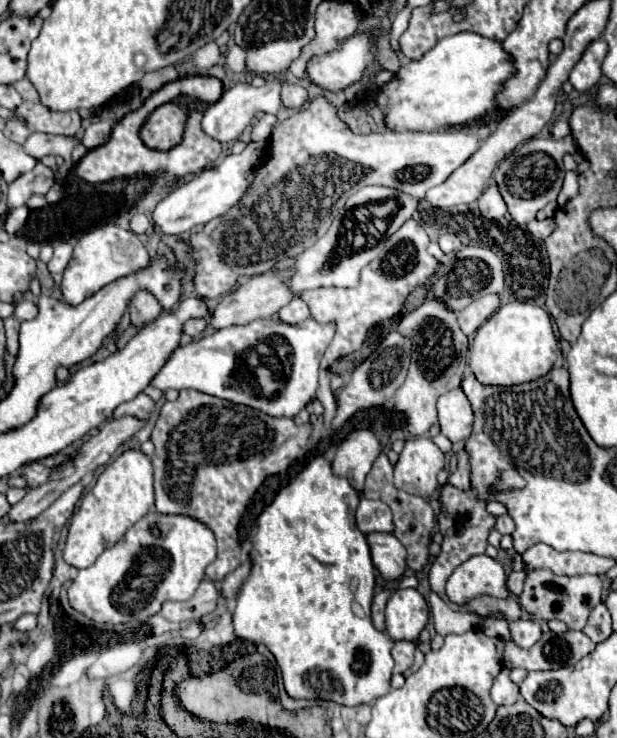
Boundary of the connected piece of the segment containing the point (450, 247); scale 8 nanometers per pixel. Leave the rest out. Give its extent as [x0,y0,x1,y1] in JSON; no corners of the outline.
[439,234,461,254]

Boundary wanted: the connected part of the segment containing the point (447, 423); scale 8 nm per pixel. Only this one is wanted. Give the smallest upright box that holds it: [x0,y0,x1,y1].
[437,388,473,444]

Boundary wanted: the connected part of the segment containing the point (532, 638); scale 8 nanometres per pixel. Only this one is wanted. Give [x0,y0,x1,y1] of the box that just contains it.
[509,620,541,648]

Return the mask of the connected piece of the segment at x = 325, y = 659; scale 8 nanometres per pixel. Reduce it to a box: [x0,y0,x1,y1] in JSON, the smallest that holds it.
[233,456,393,706]

